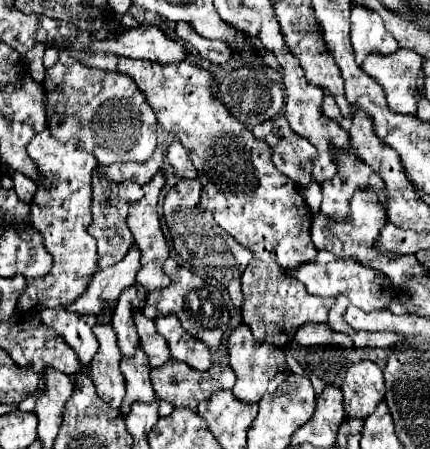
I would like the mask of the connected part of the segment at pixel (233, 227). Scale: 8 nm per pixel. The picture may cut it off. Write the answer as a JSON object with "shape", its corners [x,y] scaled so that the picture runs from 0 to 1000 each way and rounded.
{"shape":[[[156,109],[160,122],[170,122],[184,140],[202,149],[226,149],[244,158],[277,158],[295,163],[309,171],[314,185],[323,185],[323,198],[337,207],[347,234],[356,238],[365,269],[398,296],[416,305],[426,327],[435,327],[440,350],[449,367],[463,381],[463,403],[472,412],[467,421],[467,461],[491,470],[500,483],[500,497],[514,501],[537,528],[547,528],[551,541],[574,550],[593,577],[607,581],[644,581],[658,599],[686,599],[705,586],[719,586],[719,577],[733,577],[737,555],[723,541],[723,470],[700,434],[700,421],[667,399],[649,376],[640,376],[630,359],[630,327],[621,318],[593,310],[574,283],[565,283],[533,247],[528,238],[500,220],[500,203],[491,198],[495,189],[495,167],[467,149],[444,145],[440,136],[416,136],[416,140],[351,140],[333,131],[295,131],[277,122],[221,122],[202,114],[170,114]]]}

